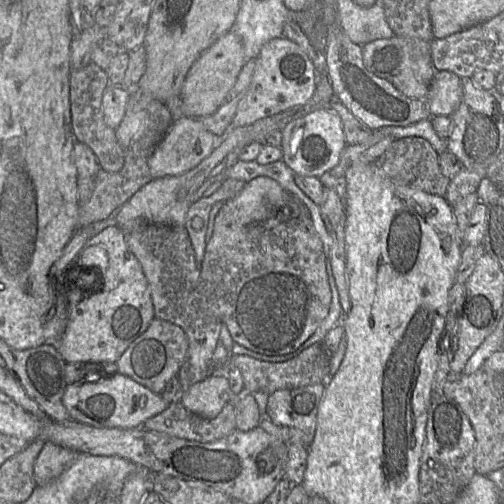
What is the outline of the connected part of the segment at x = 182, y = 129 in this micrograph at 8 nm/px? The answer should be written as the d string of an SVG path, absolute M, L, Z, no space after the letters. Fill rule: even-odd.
M185 116L174 121L148 160L152 178L180 175L193 169L218 146L217 140L200 119Z

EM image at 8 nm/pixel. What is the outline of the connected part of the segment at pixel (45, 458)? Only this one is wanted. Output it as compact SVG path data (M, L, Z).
M45 442L34 463L36 486L44 486L56 479L75 460L77 452Z

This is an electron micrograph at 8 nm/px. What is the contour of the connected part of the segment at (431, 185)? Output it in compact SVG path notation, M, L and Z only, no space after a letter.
M409 136L394 140L391 146L377 159L380 169L396 184L420 189L430 194L445 197L450 179L440 170L439 153L422 137Z

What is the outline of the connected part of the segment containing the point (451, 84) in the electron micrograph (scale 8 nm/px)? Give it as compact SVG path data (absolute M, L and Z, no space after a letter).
M438 71L425 99L431 117L450 116L458 109L463 95L462 78L451 71Z

